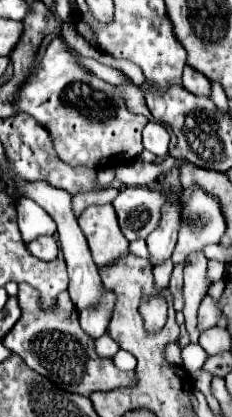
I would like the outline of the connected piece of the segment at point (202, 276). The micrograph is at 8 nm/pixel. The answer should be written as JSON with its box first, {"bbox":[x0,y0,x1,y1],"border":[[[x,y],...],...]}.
{"bbox":[184,253,208,343],"border":[[[192,253],[184,263],[184,315],[186,315],[186,329],[190,333],[192,343],[198,343],[200,331],[196,329],[196,311],[198,305],[208,293],[208,281],[206,281],[206,257],[204,253]]]}

